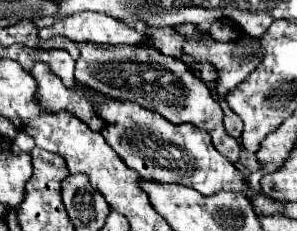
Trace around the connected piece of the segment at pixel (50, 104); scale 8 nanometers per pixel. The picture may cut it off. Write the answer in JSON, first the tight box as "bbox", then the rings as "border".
{"bbox":[31,63,105,131],"border":[[[35,63],[31,75],[37,81],[35,99],[43,107],[43,111],[51,111],[51,113],[69,111],[77,119],[87,123],[91,131],[101,131],[105,127],[105,121],[95,115],[95,109],[91,107],[91,103],[77,91],[67,89],[63,81],[55,77],[45,63]]]}

